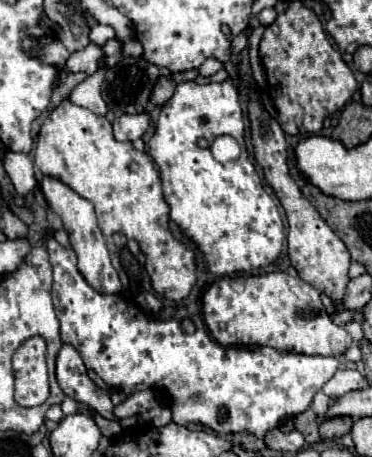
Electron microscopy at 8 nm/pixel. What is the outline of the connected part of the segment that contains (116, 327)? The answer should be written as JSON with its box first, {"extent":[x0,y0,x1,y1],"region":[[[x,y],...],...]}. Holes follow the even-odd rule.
{"extent":[47,238,339,438],"region":[[[55,238],[47,240],[47,252],[53,266],[53,304],[55,312],[61,322],[61,340],[77,348],[87,368],[93,368],[99,378],[103,378],[105,384],[119,388],[123,392],[139,392],[147,388],[163,388],[173,398],[173,422],[177,424],[189,424],[199,422],[203,426],[209,426],[211,430],[225,434],[225,432],[253,432],[257,438],[263,438],[265,432],[281,426],[283,420],[293,418],[295,414],[301,414],[309,408],[313,394],[321,390],[321,386],[335,374],[339,368],[337,358],[327,356],[307,356],[307,354],[295,354],[295,352],[281,352],[271,346],[259,346],[259,348],[223,348],[217,344],[209,330],[205,328],[205,322],[199,314],[189,314],[185,308],[179,308],[179,312],[167,320],[153,320],[145,316],[140,308],[131,300],[121,296],[107,296],[95,292],[77,270],[77,256],[71,248],[63,248],[55,242]],[[183,318],[193,320],[195,332],[185,334],[181,330]],[[221,408],[225,408],[225,416],[221,418]]]}

